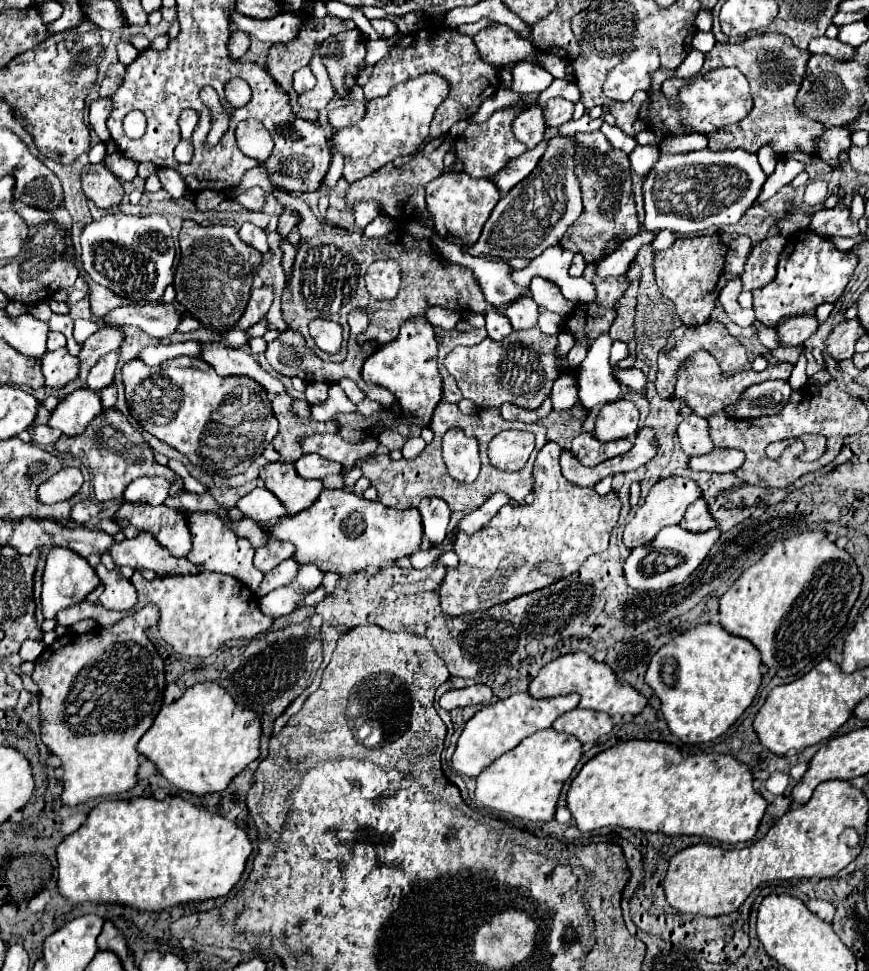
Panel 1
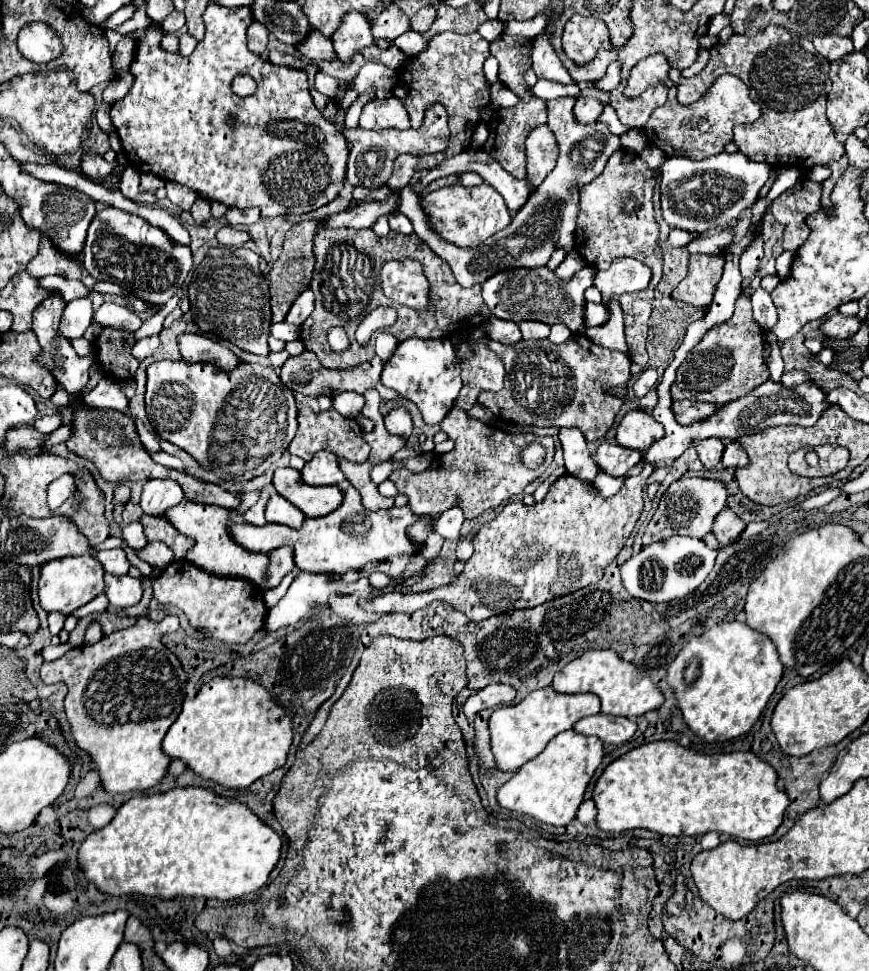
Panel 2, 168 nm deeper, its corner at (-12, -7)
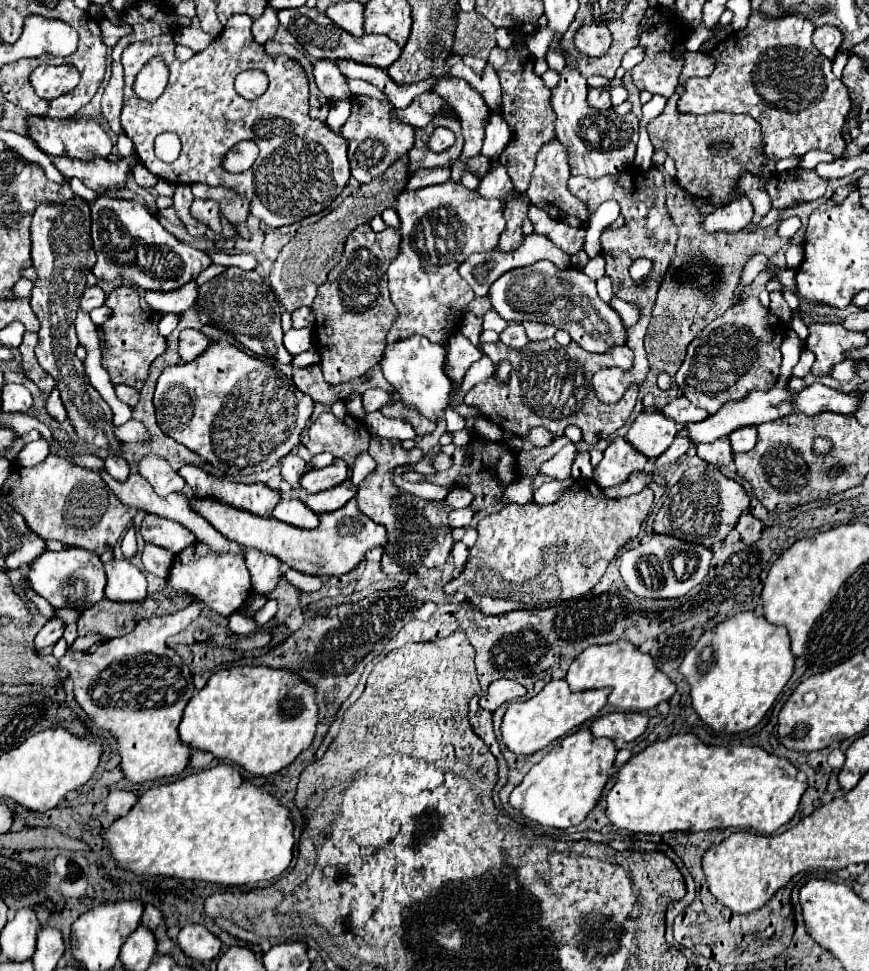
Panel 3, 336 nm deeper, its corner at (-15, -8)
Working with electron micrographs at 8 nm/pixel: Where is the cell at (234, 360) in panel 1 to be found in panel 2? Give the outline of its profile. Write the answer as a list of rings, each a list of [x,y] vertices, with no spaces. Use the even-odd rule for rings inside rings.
[[[180,333],[178,347],[180,347],[182,359],[188,363],[198,363],[198,361],[214,363],[222,371],[232,371],[240,363],[240,359],[230,349],[226,349],[218,341],[212,341],[212,339],[202,337],[202,335]]]

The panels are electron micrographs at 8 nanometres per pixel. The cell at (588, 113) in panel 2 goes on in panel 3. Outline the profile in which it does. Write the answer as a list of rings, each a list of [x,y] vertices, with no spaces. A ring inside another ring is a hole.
[[[591,88],[587,102],[591,102],[591,106],[599,108],[599,110],[609,110],[611,108],[611,100],[609,100],[609,92],[601,90],[601,88]]]

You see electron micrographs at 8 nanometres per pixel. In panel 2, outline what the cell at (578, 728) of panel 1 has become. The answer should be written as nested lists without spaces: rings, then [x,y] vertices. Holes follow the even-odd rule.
[[[604,713],[584,717],[574,725],[574,731],[582,735],[596,735],[608,745],[620,745],[620,743],[630,741],[636,729],[638,729],[636,721],[628,717],[614,717],[614,715],[604,715]]]

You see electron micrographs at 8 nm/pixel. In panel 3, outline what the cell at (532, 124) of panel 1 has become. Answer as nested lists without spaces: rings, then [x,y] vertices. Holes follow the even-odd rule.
[[[551,140],[551,142],[543,144],[537,154],[537,166],[533,170],[531,186],[525,194],[535,206],[543,208],[553,220],[559,220],[559,222],[573,226],[573,216],[575,216],[575,224],[583,224],[587,220],[587,208],[579,200],[575,200],[573,194],[569,192],[569,188],[567,188],[569,176],[571,174],[569,174],[569,164],[567,164],[567,150],[563,148],[561,142]]]

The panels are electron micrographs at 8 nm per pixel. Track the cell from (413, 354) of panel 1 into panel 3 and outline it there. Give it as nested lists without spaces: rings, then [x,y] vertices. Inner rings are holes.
[[[409,336],[385,348],[385,354],[381,360],[383,376],[397,390],[403,404],[413,406],[415,410],[419,410],[419,414],[423,414],[433,422],[437,422],[445,414],[453,392],[453,382],[445,372],[445,366],[447,366],[445,354],[447,354],[445,344],[429,342],[423,336]]]

